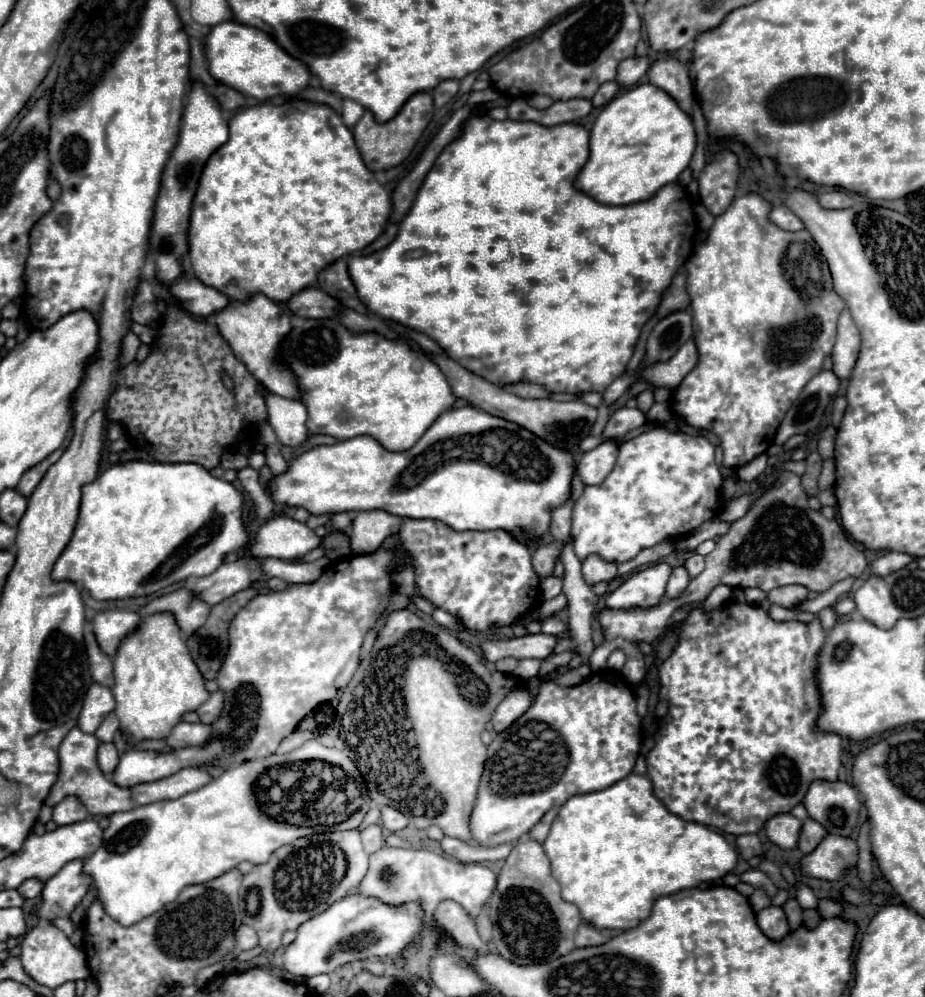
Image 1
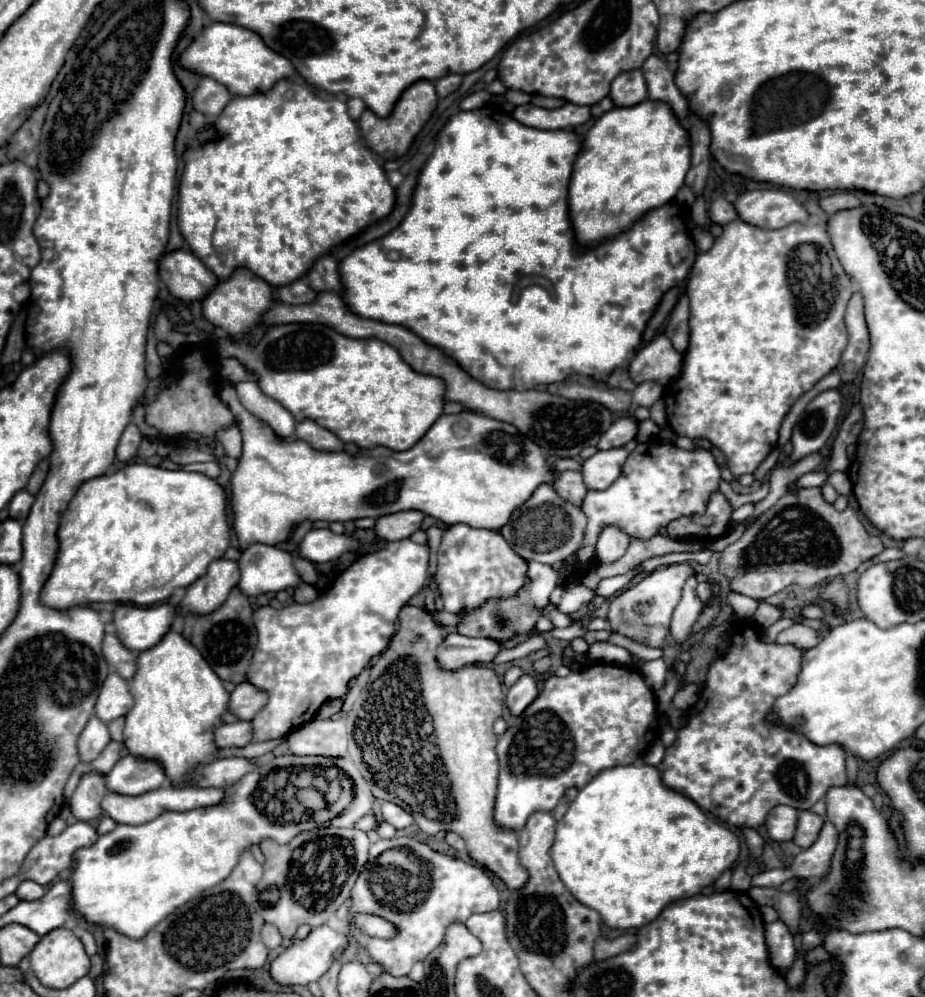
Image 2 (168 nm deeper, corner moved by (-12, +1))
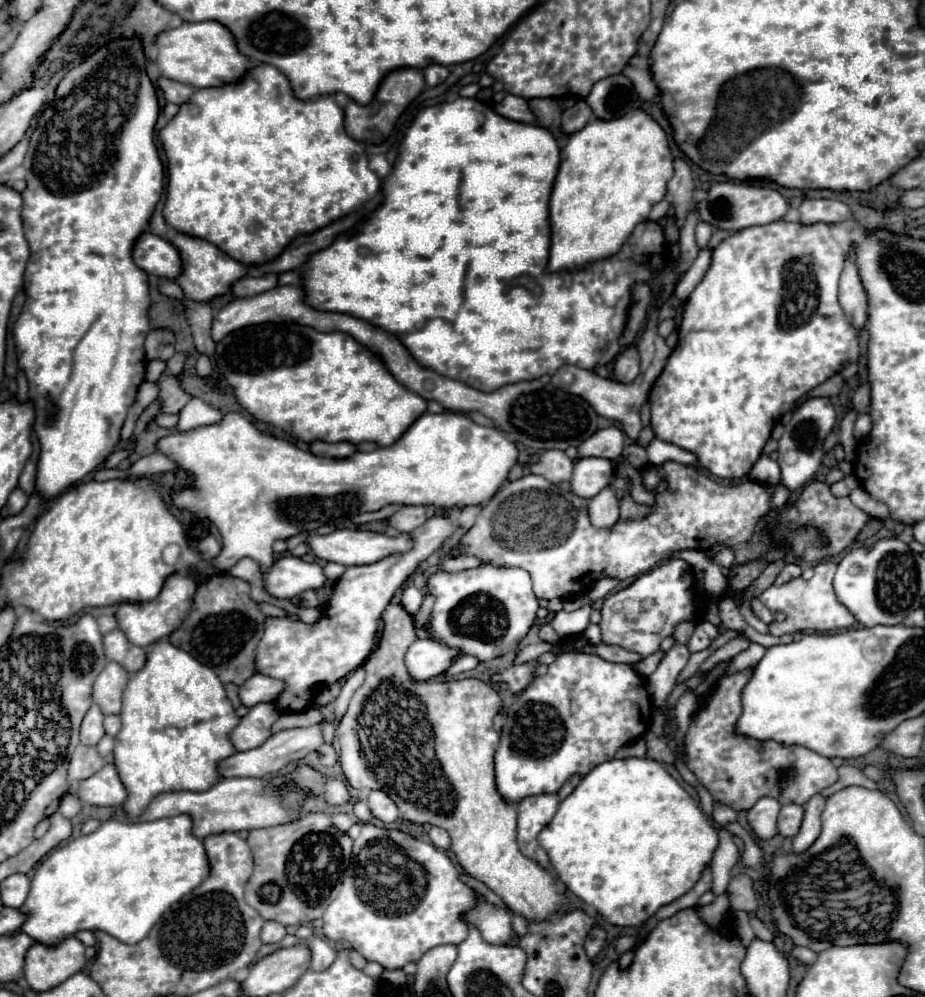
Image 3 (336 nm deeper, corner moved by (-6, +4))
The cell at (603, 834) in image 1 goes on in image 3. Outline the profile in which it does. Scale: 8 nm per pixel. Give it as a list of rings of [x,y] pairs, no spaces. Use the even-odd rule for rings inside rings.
[[[630,757],[594,767],[560,803],[552,821],[538,833],[538,843],[548,853],[558,879],[578,899],[592,905],[612,925],[638,927],[662,905],[676,901],[694,887],[718,847],[718,833],[662,763],[646,757]]]

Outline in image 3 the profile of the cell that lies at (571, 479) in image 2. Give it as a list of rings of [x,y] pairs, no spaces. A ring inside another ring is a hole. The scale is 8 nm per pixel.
[[[548,449],[540,455],[540,461],[530,465],[534,475],[542,475],[550,479],[550,483],[564,483],[570,481],[574,469],[574,461],[560,449]]]

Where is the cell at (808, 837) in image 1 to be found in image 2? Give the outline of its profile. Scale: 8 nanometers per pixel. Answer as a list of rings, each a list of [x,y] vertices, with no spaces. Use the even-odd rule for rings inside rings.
[[[804,810],[798,816],[798,828],[794,834],[794,844],[798,844],[800,848],[810,848],[816,842],[822,826],[824,826],[824,818],[820,818],[818,814],[814,814],[810,810]]]

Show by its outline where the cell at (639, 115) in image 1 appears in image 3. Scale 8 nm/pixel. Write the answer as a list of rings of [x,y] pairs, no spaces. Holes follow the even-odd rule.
[[[642,109],[634,111],[630,117],[612,119],[610,123],[602,123],[602,119],[592,119],[584,129],[572,133],[566,147],[562,149],[560,169],[550,195],[552,235],[546,271],[576,271],[588,267],[590,263],[616,255],[634,231],[634,227],[648,219],[652,205],[664,199],[666,183],[672,173],[672,153],[668,149],[666,133]]]

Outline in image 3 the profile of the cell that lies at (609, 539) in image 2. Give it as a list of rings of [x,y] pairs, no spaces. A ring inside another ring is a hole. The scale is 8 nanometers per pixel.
[[[606,485],[596,497],[588,503],[590,521],[594,527],[612,527],[618,521],[618,495],[612,485]]]

